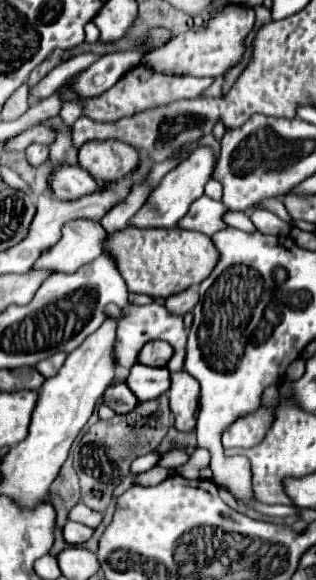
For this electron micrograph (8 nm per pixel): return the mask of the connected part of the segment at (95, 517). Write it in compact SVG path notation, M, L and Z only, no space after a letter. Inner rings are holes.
M83 502L77 504L71 512L69 512L69 520L75 520L75 522L81 522L85 526L91 526L91 528L97 528L103 520L103 512L95 512L91 508L87 508Z

